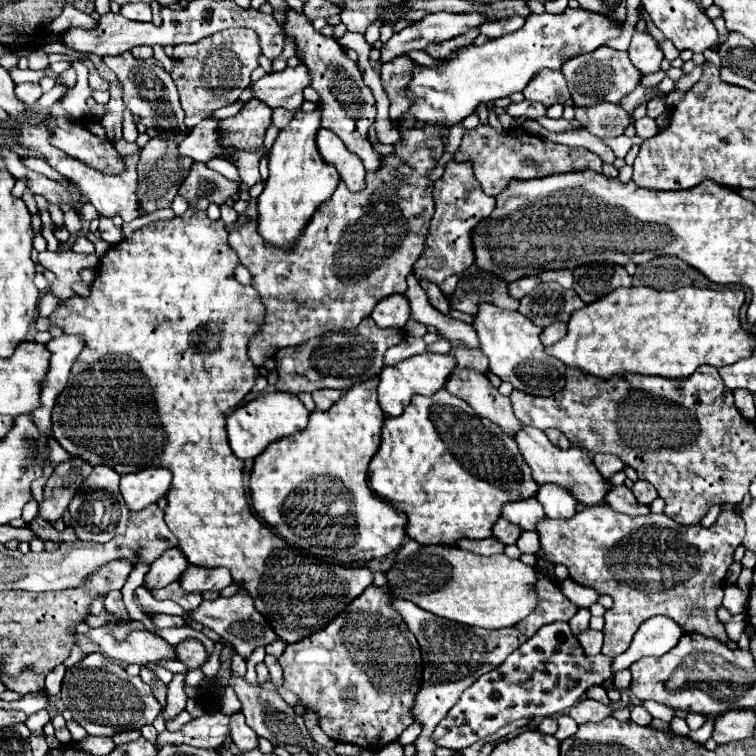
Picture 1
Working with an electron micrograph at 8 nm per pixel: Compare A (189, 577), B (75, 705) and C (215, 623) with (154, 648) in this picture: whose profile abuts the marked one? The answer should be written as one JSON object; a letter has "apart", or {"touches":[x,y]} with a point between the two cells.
{"A":"apart","B":{"touches":[112,659]},"C":"apart"}

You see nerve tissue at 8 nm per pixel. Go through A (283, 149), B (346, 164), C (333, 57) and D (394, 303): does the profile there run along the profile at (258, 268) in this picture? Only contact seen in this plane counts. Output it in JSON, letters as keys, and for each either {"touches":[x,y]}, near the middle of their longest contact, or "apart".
{"A":{"touches":[302,228]},"B":{"touches":[350,188]},"C":{"touches":[379,167]},"D":{"touches":[383,299]}}

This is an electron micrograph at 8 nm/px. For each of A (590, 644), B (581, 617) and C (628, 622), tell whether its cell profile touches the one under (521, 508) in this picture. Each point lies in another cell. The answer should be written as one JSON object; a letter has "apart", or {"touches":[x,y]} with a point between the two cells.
{"A":"apart","B":"apart","C":{"touches":[538,524]}}

